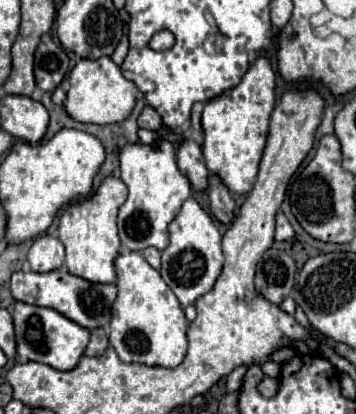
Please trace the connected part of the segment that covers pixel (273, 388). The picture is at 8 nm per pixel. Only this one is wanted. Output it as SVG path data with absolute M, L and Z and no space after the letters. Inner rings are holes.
M264 378L264 380L260 382L258 390L260 390L266 398L272 398L272 396L278 392L278 384L280 384L278 378Z

